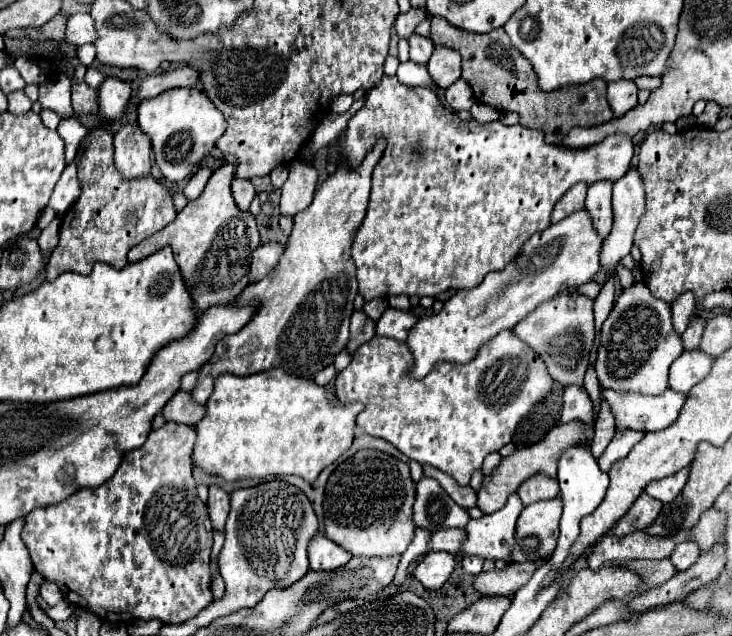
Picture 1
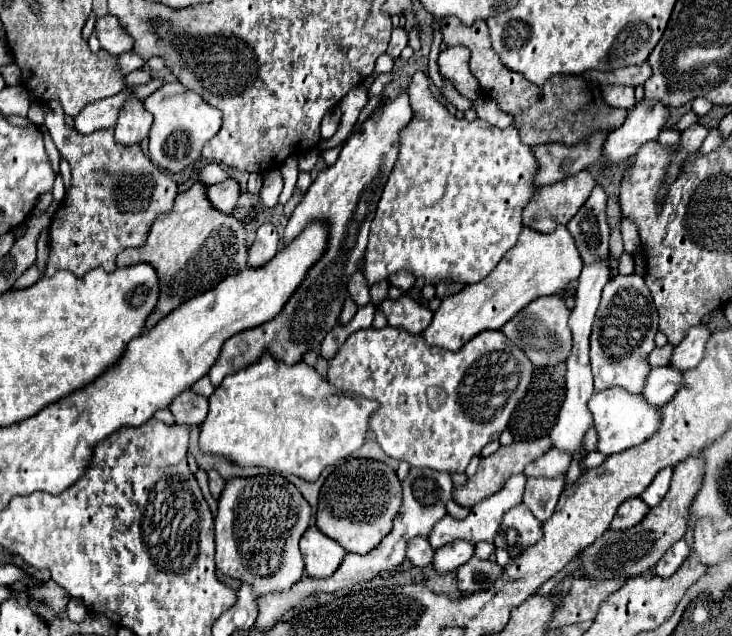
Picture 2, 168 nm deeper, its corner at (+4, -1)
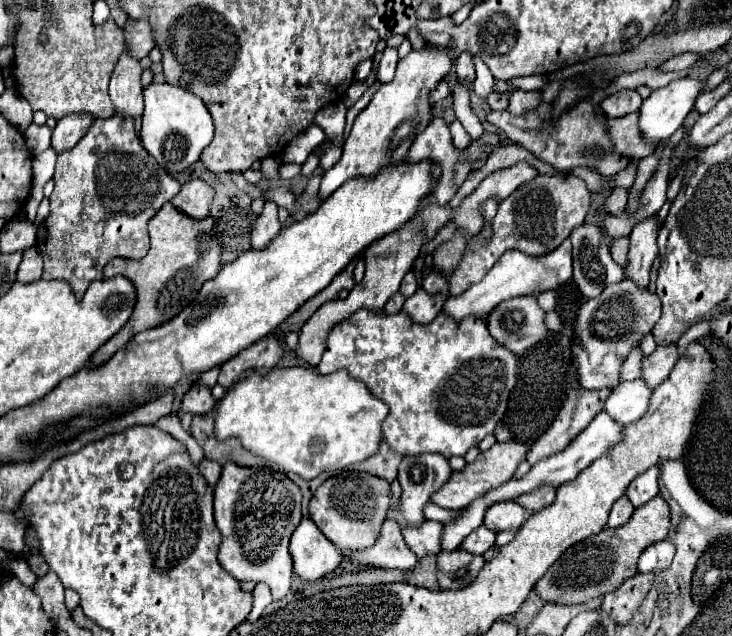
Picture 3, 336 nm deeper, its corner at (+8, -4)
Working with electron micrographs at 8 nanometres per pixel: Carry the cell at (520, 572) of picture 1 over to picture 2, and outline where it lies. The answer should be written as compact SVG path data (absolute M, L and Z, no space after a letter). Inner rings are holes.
M472 557L470 561L466 561L464 565L460 565L456 569L458 589L464 595L484 591L484 589L488 589L488 585L492 585L492 581L500 573L502 573L502 567L496 561L490 561L490 559L482 561L478 557Z

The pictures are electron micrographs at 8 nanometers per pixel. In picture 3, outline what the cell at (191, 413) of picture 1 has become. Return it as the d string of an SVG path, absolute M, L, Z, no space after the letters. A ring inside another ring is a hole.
M192 388L184 394L178 414L188 412L192 416L202 416L202 414L208 414L210 410L214 410L214 406L216 406L216 400L212 398L210 388Z

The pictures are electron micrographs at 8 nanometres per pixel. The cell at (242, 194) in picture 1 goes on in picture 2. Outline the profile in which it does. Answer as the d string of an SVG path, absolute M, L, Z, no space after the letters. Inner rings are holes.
M234 179L206 187L206 197L210 205L220 213L232 213L232 209L236 207L238 195L240 195L240 185Z

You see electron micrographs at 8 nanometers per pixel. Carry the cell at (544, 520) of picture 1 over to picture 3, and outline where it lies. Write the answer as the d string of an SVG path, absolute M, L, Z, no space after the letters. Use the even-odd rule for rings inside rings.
M500 502L486 510L484 526L492 532L504 532L504 530L520 530L526 522L528 514L520 504L514 502Z

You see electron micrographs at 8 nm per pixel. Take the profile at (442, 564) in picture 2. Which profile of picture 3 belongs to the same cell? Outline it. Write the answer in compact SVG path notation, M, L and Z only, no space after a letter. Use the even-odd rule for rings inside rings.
M480 526L476 528L470 536L464 538L464 542L460 544L460 550L466 550L466 552L472 552L472 554L484 554L488 548L494 546L494 532Z

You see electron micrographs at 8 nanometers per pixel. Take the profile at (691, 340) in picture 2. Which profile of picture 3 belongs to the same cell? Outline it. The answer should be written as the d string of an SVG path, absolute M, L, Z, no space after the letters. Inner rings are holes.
M676 344L658 346L654 354L646 356L644 366L642 366L642 370L644 370L642 378L646 380L646 384L650 388L656 388L660 382L664 382L670 376L672 368L676 366L678 358L680 358L680 350Z

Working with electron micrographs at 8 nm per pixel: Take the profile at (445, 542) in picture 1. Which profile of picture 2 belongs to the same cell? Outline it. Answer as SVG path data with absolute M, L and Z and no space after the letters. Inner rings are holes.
M416 537L408 541L408 549L406 549L406 557L410 559L412 565L418 567L426 567L430 563L430 555L432 555L432 547L428 545L426 537Z

